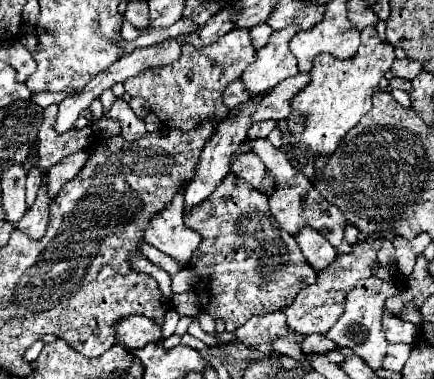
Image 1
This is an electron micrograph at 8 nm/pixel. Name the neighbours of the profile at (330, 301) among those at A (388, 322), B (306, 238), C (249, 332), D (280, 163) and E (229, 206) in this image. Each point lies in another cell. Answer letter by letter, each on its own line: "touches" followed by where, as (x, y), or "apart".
A: apart
B: touches (330, 264)
C: touches (290, 328)
D: touches (347, 251)
E: touches (299, 291)

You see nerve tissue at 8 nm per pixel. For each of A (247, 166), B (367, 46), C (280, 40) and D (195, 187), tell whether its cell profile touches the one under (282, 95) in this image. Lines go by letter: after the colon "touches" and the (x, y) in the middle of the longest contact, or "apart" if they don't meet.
A: apart
B: touches (299, 91)
C: touches (281, 81)
D: touches (257, 106)

